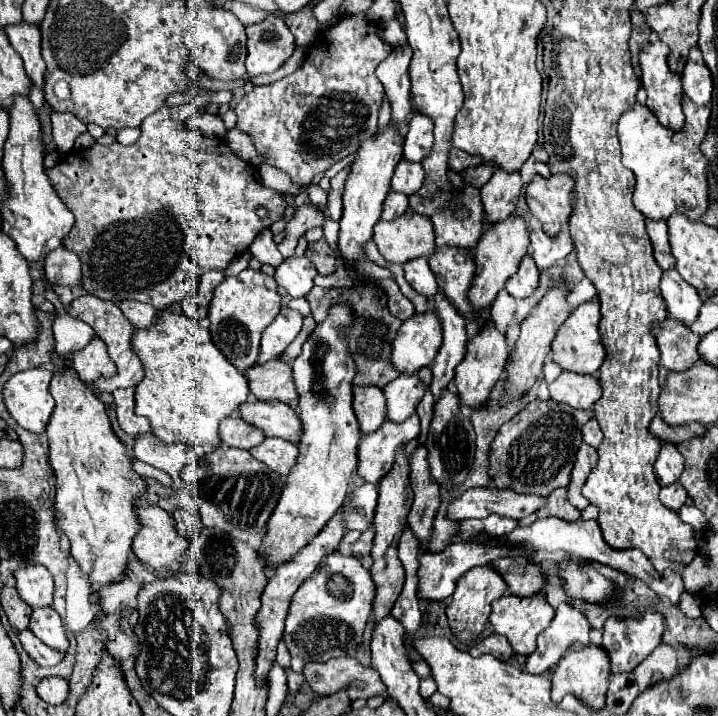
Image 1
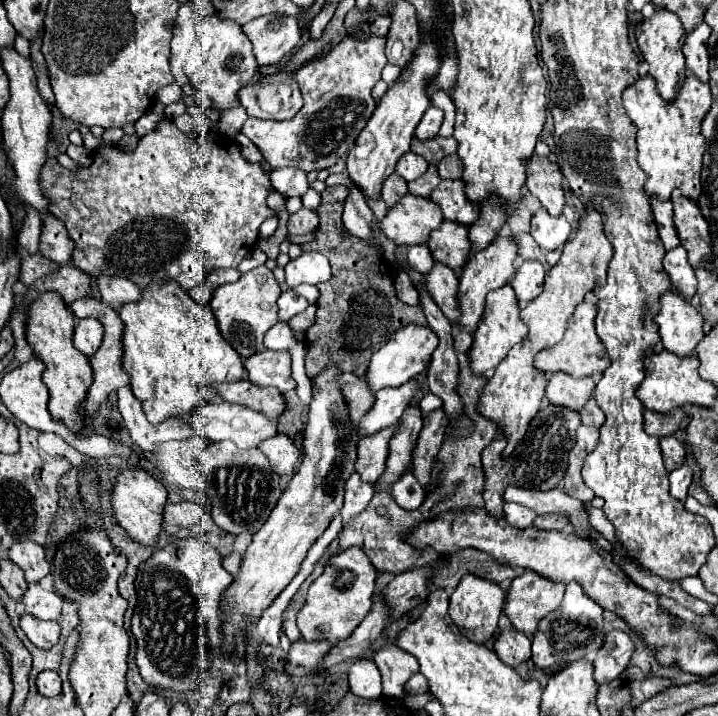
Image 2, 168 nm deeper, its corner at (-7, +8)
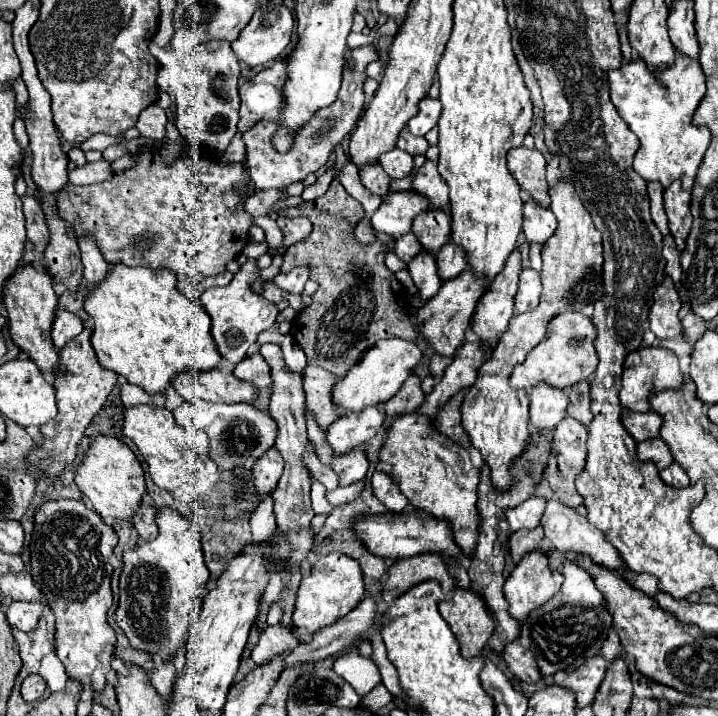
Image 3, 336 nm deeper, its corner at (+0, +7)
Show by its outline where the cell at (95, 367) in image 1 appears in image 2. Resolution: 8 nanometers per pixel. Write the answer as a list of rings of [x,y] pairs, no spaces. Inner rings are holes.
[[[83,318],[77,320],[75,334],[73,334],[73,346],[83,352],[85,356],[93,354],[101,346],[103,338],[103,324],[95,318]]]

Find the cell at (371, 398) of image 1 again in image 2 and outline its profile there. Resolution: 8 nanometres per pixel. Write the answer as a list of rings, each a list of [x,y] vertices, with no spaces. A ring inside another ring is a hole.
[[[341,374],[339,378],[341,390],[345,394],[345,402],[349,406],[349,420],[357,424],[365,410],[369,410],[375,402],[375,396],[369,392],[369,386],[365,384],[365,378],[357,378],[353,374]]]

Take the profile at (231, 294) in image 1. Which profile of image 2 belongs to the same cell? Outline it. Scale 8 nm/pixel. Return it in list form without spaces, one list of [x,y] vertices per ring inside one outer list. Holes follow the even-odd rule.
[[[257,266],[233,284],[223,284],[213,292],[211,308],[215,312],[221,336],[241,354],[241,358],[249,358],[251,354],[263,350],[265,332],[279,322],[277,318],[277,298],[281,290],[273,272],[267,266]]]

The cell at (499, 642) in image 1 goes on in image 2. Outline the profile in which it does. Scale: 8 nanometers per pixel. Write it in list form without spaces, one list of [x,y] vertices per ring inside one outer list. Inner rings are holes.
[[[505,630],[495,640],[497,656],[511,668],[527,662],[531,658],[531,640],[519,630]]]

